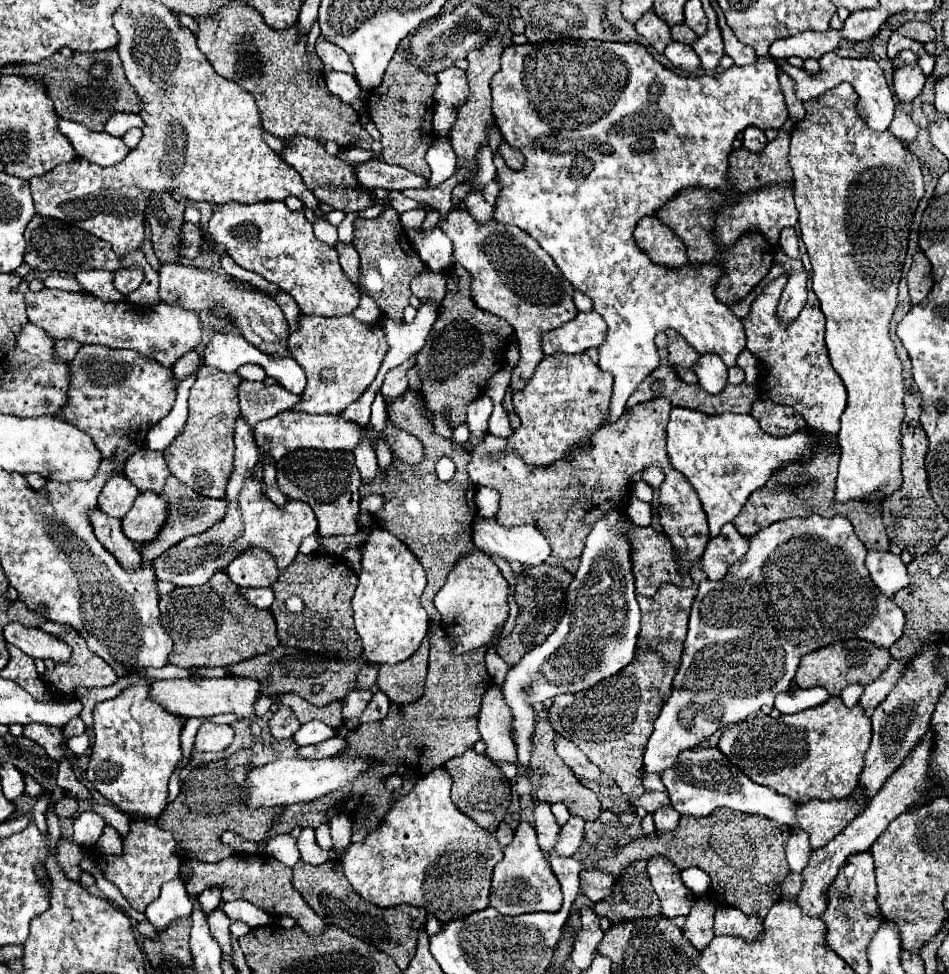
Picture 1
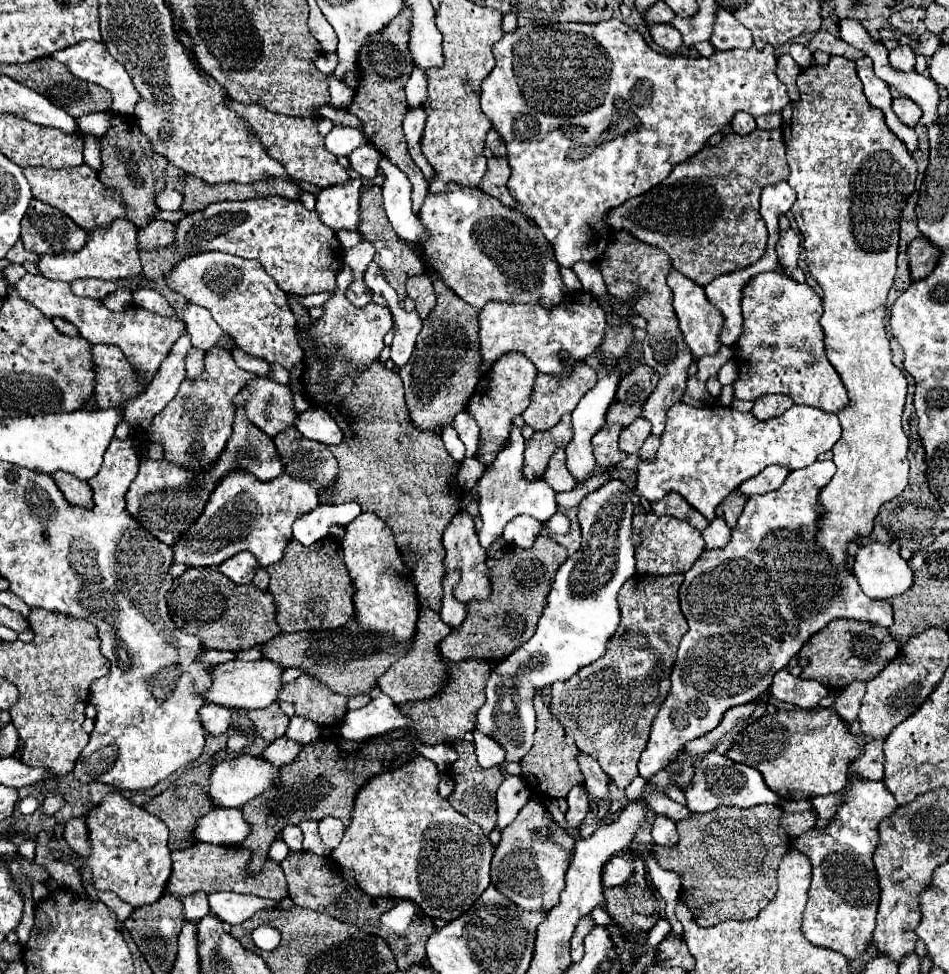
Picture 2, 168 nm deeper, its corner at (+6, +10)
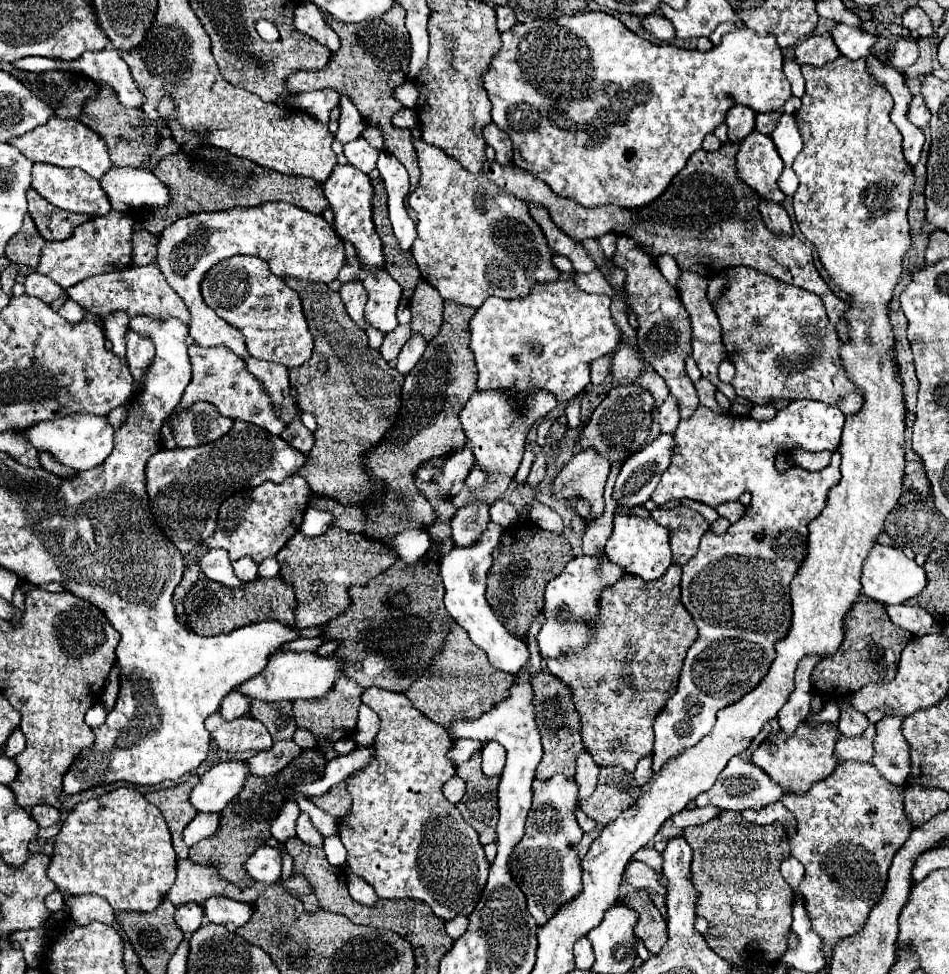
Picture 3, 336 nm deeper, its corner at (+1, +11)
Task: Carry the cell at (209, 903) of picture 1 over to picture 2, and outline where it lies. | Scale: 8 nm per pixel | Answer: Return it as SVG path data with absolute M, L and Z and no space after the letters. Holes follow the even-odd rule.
M193 892L193 896L183 898L185 920L201 920L209 914L209 896L205 892Z

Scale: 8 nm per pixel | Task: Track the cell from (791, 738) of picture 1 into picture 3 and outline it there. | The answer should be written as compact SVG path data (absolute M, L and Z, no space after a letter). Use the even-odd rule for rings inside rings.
M804 723L798 725L796 733L792 737L786 737L784 733L770 735L752 755L752 761L764 769L772 781L782 785L784 791L788 793L806 793L810 787L822 779L826 779L834 769L836 769L836 759L834 759L834 745L838 739L838 729L830 725L818 725L816 729L810 729Z

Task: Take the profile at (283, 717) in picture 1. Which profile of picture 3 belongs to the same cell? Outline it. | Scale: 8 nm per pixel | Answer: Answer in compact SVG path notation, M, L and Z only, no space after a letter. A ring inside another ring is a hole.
M254 699L250 703L250 715L266 725L266 729L272 733L274 741L286 741L292 739L296 731L296 721L292 713L292 703L262 703Z

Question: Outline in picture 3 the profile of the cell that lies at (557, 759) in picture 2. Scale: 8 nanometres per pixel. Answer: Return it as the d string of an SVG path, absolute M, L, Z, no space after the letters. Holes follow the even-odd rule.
M536 671L530 677L532 689L534 689L534 721L538 723L538 731L542 737L542 747L544 747L544 757L536 769L536 777L538 779L550 779L556 773L564 773L568 777L574 777L574 765L576 765L576 757L578 753L584 749L582 745L582 721L580 715L572 703L572 695L570 695L570 687L566 687L566 683L558 681L556 675L552 675L550 671Z

